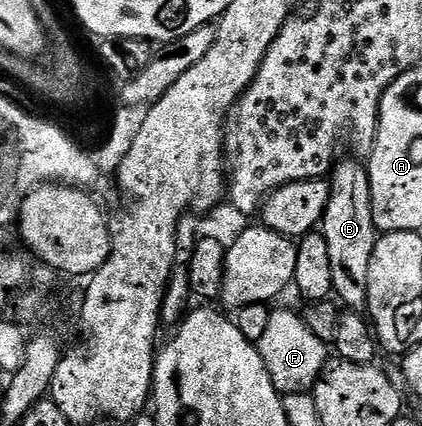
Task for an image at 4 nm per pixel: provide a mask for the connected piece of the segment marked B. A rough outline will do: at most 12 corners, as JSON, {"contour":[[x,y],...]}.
{"contour":[[365,163],[329,173],[320,231],[333,295],[365,309],[380,235]]}

